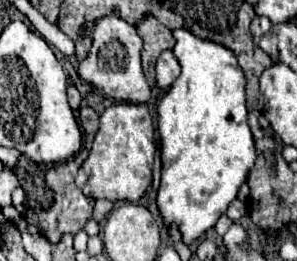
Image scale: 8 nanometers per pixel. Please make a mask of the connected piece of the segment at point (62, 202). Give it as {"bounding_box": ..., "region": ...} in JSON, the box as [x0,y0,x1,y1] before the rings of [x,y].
{"bounding_box":[27,159,95,244],"region":[[[73,159],[51,166],[51,168],[47,170],[47,174],[45,174],[45,184],[55,192],[55,204],[53,204],[53,208],[49,208],[47,212],[45,212],[45,210],[33,210],[33,212],[27,214],[29,224],[37,226],[39,232],[41,232],[51,244],[57,244],[63,234],[77,234],[77,232],[85,226],[85,222],[91,218],[95,200],[89,198],[89,196],[85,196],[85,194],[75,186],[75,177],[78,169],[79,167]]]}

